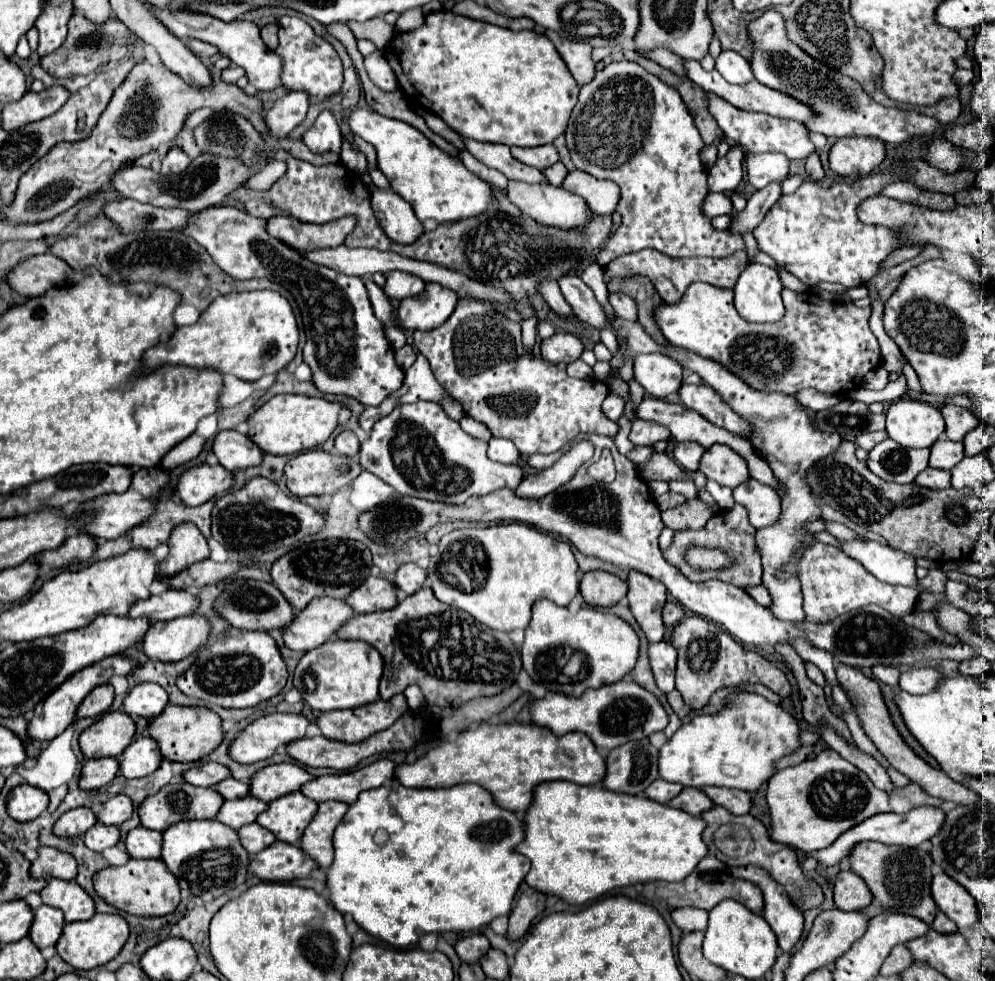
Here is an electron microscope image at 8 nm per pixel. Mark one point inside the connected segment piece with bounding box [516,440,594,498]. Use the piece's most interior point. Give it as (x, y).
(542, 483)

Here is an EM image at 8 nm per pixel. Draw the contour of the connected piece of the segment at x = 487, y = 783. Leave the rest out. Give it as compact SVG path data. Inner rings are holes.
M480 724L476 728L468 728L462 734L458 734L454 740L448 740L446 744L440 744L432 750L428 750L426 756L418 758L414 764L400 764L394 772L394 780L398 780L406 788L448 788L462 782L474 782L480 784L484 790L496 798L496 804L504 810L524 814L532 800L532 790L536 784L546 780L568 780L576 784L600 784L600 780L606 774L606 762L598 754L592 740L588 740L586 734L580 732L568 732L564 736L556 736L548 728L540 728L536 724Z

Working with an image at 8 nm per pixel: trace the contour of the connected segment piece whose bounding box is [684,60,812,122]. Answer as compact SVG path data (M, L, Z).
M686 60L686 62L684 62L684 74L686 74L686 78L690 78L690 80L696 82L698 86L702 86L708 94L716 94L716 96L720 96L722 100L726 100L728 104L732 104L732 106L736 106L736 108L740 108L740 110L766 112L766 114L770 114L770 116L792 118L792 120L798 120L798 122L806 122L808 118L812 118L812 110L810 110L808 106L804 106L804 104L800 104L798 100L794 100L794 98L790 98L790 96L786 96L786 94L780 94L780 92L776 92L776 90L772 90L772 88L768 88L768 86L756 82L756 80L752 80L752 82L748 82L748 84L730 84L730 82L726 82L726 80L720 76L720 72L716 72L716 70L706 72L706 70L700 66L700 62L696 62L696 60Z

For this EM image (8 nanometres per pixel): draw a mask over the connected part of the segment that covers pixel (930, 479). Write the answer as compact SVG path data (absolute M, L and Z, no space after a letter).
M926 468L922 470L916 480L916 484L924 486L924 488L948 488L950 486L950 472L948 470L934 470L934 468Z

